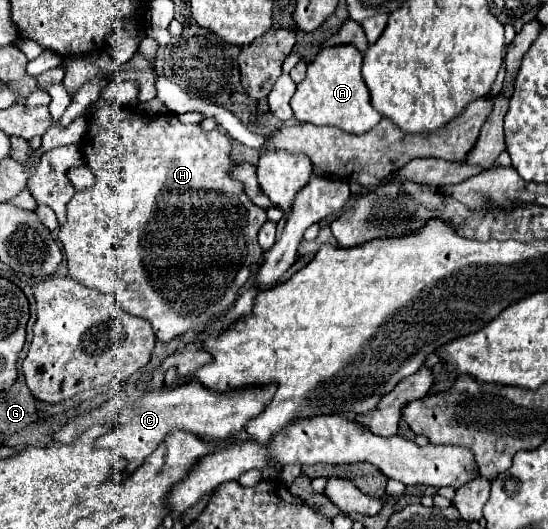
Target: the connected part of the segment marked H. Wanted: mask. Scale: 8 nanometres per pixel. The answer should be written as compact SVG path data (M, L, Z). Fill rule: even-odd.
M96 100L92 104L92 108L94 108L94 112L88 118L88 130L82 136L82 142L78 146L80 146L82 158L84 158L86 166L92 170L96 182L90 188L74 194L74 198L68 204L68 220L60 226L60 232L58 232L62 252L66 254L68 276L72 280L78 280L84 286L96 288L98 292L112 294L124 312L148 320L160 342L170 342L172 338L182 336L184 332L188 332L190 328L194 328L198 324L204 324L210 316L214 316L216 312L226 308L236 298L236 292L250 280L250 276L258 268L258 262L262 256L262 250L258 246L258 230L268 220L266 210L258 208L248 198L242 182L234 182L230 178L230 166L234 166L234 160L230 158L232 142L220 130L204 132L200 128L200 124L182 124L178 120L178 116L170 114L170 112L146 118L142 114L142 110L138 110L136 106L120 106L114 102L104 102L104 100Z

